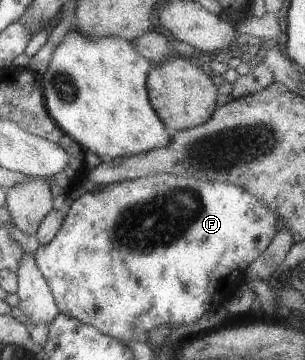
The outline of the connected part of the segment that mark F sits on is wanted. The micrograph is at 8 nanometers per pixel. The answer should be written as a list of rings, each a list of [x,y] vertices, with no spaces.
[[[167,173],[151,174],[136,179],[127,179],[118,183],[111,183],[102,188],[86,189],[84,194],[75,199],[65,211],[64,219],[57,234],[46,245],[39,245],[34,251],[33,260],[39,272],[43,275],[48,289],[51,291],[58,312],[72,317],[80,323],[96,328],[101,334],[110,336],[119,342],[139,341],[147,342],[148,332],[160,324],[189,324],[195,322],[205,310],[214,310],[227,298],[227,294],[211,294],[209,282],[215,276],[229,276],[233,270],[245,270],[259,252],[271,242],[275,232],[276,216],[259,199],[242,188],[217,180],[200,181],[183,175],[168,175]]]

